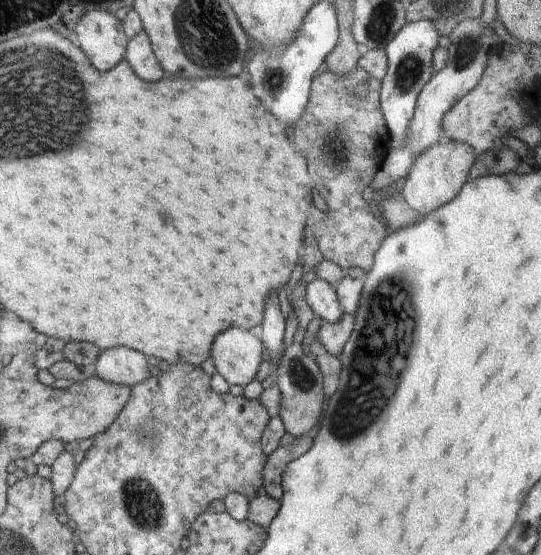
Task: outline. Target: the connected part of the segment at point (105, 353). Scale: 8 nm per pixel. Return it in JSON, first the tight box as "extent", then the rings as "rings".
{"extent":[93,347,150,387],"rings":[[[129,347],[101,350],[93,365],[100,379],[129,387],[149,379],[150,375],[147,357]]]}

